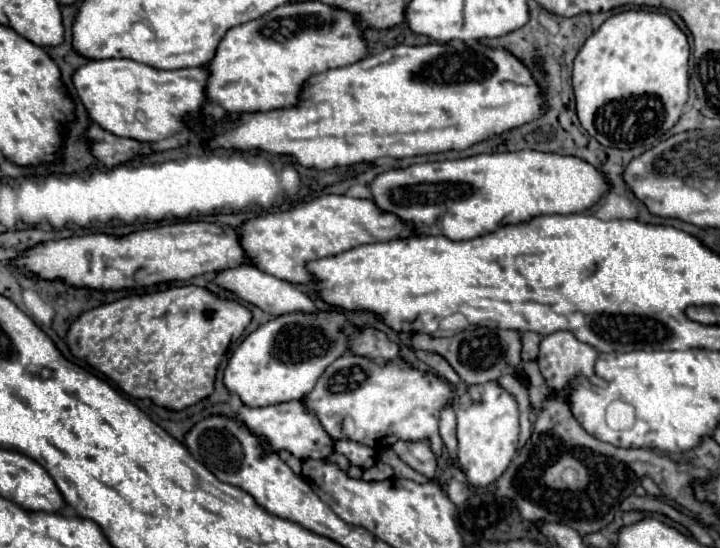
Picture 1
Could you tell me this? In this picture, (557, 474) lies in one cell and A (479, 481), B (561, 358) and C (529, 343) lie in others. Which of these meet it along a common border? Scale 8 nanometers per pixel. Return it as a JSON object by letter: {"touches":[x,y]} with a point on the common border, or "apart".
{"A":{"touches":[508,466]},"B":{"touches":[541,374]},"C":{"touches":[528,360]}}

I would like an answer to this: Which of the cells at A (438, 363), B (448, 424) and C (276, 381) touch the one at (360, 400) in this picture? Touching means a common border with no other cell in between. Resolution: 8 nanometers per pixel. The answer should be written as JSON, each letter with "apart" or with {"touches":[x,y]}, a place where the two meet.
{"A":{"touches":[441,378]},"B":{"touches":[438,425]},"C":{"touches":[322,373]}}

